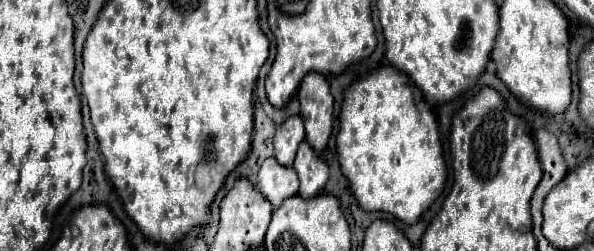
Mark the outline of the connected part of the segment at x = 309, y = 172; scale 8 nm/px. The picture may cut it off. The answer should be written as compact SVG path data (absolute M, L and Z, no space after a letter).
M307 142L299 144L293 168L297 170L299 182L301 182L299 196L313 198L313 196L321 194L321 190L329 178L327 176L327 164L315 154L315 150Z

